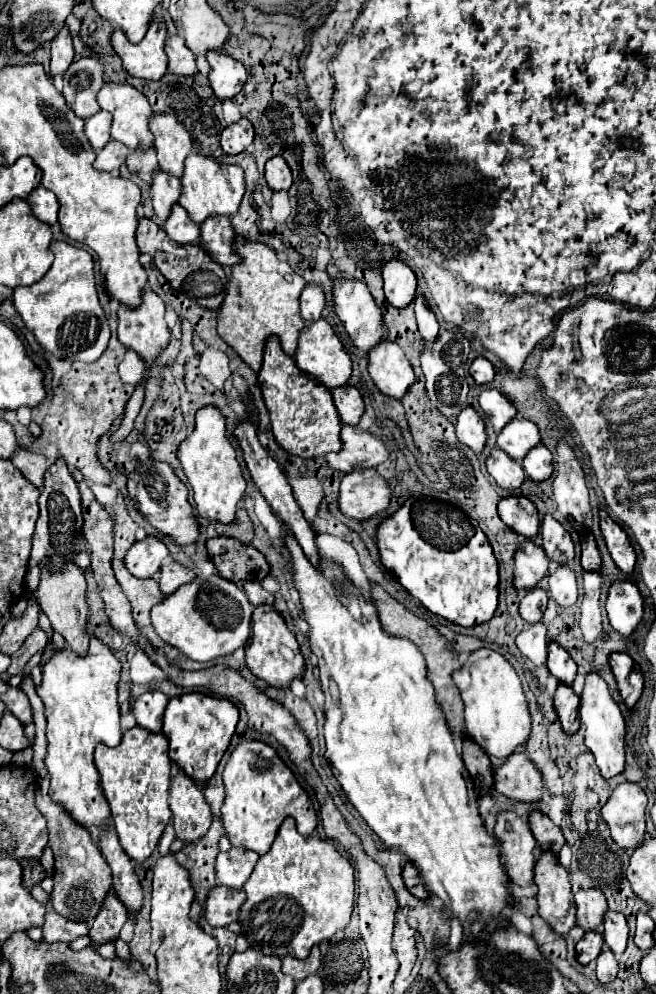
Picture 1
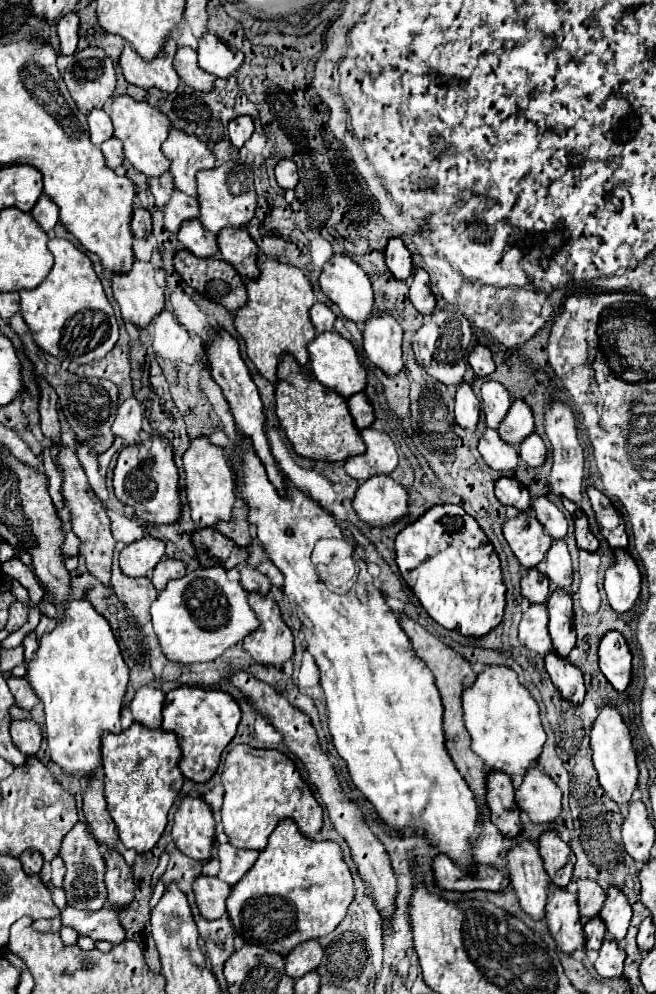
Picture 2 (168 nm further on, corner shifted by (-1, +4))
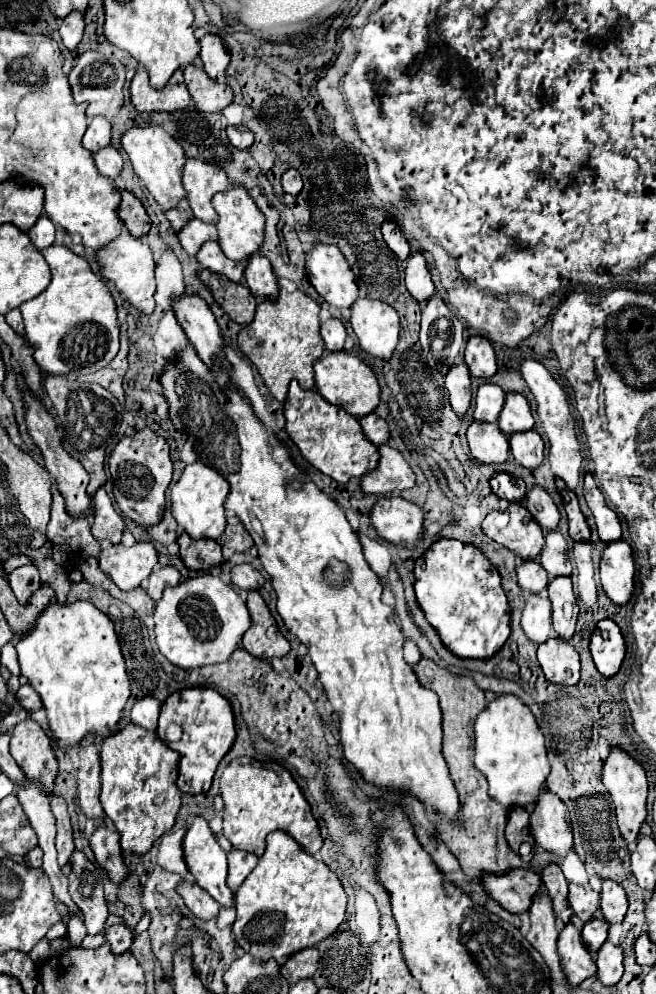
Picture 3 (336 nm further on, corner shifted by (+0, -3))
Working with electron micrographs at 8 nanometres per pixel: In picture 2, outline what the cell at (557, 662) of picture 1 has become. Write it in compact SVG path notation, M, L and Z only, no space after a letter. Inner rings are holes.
M554 592L548 602L550 614L550 638L554 644L554 652L562 658L568 658L576 646L576 632L572 626L572 598L566 592Z

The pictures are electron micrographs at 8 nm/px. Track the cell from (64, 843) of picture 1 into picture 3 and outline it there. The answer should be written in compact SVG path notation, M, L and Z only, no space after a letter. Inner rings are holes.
M81 851L71 857L73 871L69 875L69 895L83 911L83 921L89 935L97 935L105 929L105 919L109 915L103 897L103 883L99 869L87 861Z

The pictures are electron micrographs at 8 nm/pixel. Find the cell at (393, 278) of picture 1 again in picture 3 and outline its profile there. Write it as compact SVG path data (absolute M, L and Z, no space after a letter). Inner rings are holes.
M385 219L385 221L381 223L381 233L383 233L383 239L385 239L385 243L389 245L389 249L391 249L399 259L407 259L407 257L409 257L409 253L411 253L409 243L407 243L407 239L403 237L403 233L399 231L399 227L397 227L395 221Z

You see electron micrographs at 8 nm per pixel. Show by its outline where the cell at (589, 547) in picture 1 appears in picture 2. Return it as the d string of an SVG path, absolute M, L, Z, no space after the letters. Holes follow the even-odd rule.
M582 512L574 518L574 524L576 524L576 542L578 542L578 548L586 550L586 552L596 552L598 550L598 540L590 532L588 520L586 520L586 516Z

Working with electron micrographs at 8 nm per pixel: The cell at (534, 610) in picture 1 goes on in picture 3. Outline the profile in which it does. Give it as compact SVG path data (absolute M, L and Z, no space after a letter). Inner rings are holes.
M533 559L523 561L517 567L517 577L519 577L519 587L527 589L531 593L535 591L543 591L547 587L547 571Z

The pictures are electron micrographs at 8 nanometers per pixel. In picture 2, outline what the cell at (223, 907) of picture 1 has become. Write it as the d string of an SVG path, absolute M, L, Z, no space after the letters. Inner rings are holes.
M200 876L194 882L194 894L200 914L206 920L218 920L226 912L226 900L232 888L216 876Z

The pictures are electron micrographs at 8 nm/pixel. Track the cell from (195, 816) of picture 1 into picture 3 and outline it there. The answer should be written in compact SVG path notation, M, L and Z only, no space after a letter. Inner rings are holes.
M195 817L191 821L185 841L183 841L183 851L185 851L185 861L189 865L189 871L195 877L197 885L201 889L205 889L221 907L235 907L235 893L227 887L227 855L219 847L217 839L213 837L213 833L203 817Z

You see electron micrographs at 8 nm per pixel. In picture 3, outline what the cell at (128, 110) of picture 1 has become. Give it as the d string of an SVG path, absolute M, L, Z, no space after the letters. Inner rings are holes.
M133 127L125 131L125 135L121 137L121 145L131 159L135 173L145 183L147 191L155 197L155 201L165 211L173 209L181 199L185 199L181 175L183 175L183 165L187 157L185 157L183 147L177 145L177 141L171 135L161 131L161 127Z

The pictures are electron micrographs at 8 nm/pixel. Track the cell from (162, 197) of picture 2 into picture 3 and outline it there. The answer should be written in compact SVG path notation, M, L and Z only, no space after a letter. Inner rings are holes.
M181 201L173 211L165 211L165 215L167 215L167 219L171 221L171 227L173 227L175 231L181 231L181 229L185 227L185 223L195 217L187 201Z

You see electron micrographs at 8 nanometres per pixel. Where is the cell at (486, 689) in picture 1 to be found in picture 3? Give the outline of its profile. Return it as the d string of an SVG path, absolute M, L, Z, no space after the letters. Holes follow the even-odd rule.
M513 695L495 697L475 721L475 767L489 783L489 797L501 803L507 811L515 807L533 807L545 789L545 779L551 773L547 761L545 739L539 725L525 703Z

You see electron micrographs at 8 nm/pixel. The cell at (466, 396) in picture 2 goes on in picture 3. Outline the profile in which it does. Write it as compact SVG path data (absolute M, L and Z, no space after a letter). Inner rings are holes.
M465 363L449 367L445 375L445 387L449 391L449 401L455 413L465 413L471 405L471 379Z

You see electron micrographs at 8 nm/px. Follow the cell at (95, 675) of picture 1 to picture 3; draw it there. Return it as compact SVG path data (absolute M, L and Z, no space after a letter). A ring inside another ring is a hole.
M51 601L39 613L33 627L25 635L15 635L13 643L19 655L21 675L25 675L29 685L33 685L33 689L41 695L51 731L55 737L59 737L63 749L79 747L81 739L89 733L107 737L115 731L121 711L129 699L129 677L113 621L103 611L99 611L89 601L77 601L71 605L59 605Z

